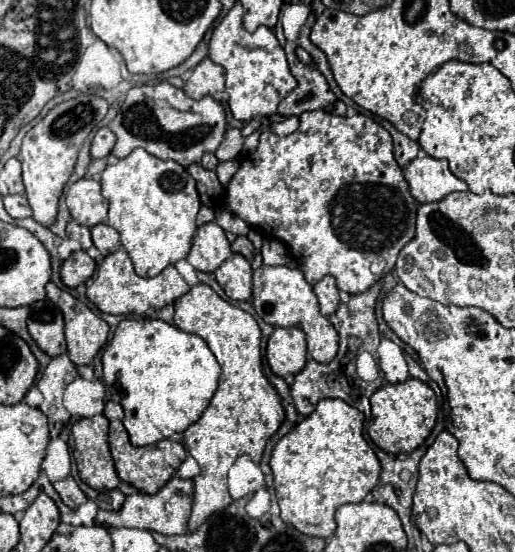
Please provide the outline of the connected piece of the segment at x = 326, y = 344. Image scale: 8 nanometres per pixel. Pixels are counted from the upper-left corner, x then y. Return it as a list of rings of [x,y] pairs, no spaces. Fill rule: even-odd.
[[[262,264],[258,270],[254,270],[254,298],[252,298],[256,314],[272,326],[296,326],[306,334],[308,342],[308,354],[312,360],[326,364],[330,362],[338,352],[338,332],[334,332],[334,326],[328,322],[326,316],[320,314],[318,298],[312,290],[312,286],[304,280],[302,272],[298,268],[288,266],[266,266]]]

